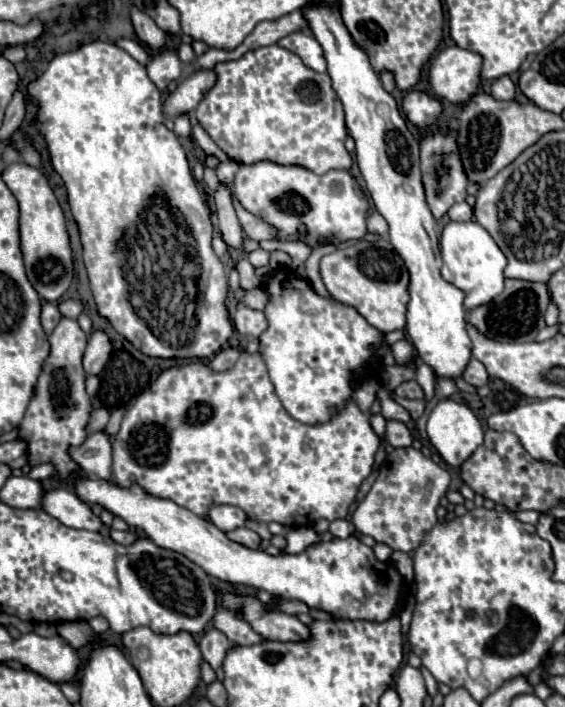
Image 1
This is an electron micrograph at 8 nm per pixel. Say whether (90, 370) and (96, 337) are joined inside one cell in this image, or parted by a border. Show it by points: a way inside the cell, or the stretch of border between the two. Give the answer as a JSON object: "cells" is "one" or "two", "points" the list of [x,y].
{"cells":"one","points":[[87,367]]}

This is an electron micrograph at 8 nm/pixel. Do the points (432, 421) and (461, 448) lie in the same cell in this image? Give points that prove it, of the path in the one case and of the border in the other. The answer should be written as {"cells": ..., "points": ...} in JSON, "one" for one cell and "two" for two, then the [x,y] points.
{"cells":"one","points":[[448,434]]}

